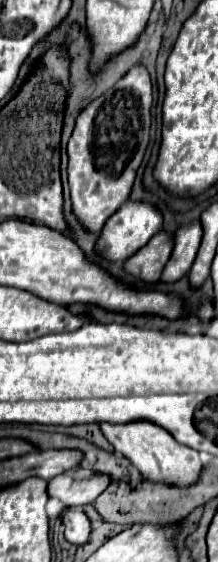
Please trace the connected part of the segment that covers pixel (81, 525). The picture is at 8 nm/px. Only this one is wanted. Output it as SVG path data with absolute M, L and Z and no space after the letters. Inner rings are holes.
M69 508L69 510L63 510L61 516L63 516L63 524L65 524L67 542L71 542L75 546L87 544L89 534L91 534L91 522L89 522L87 514L79 508Z

